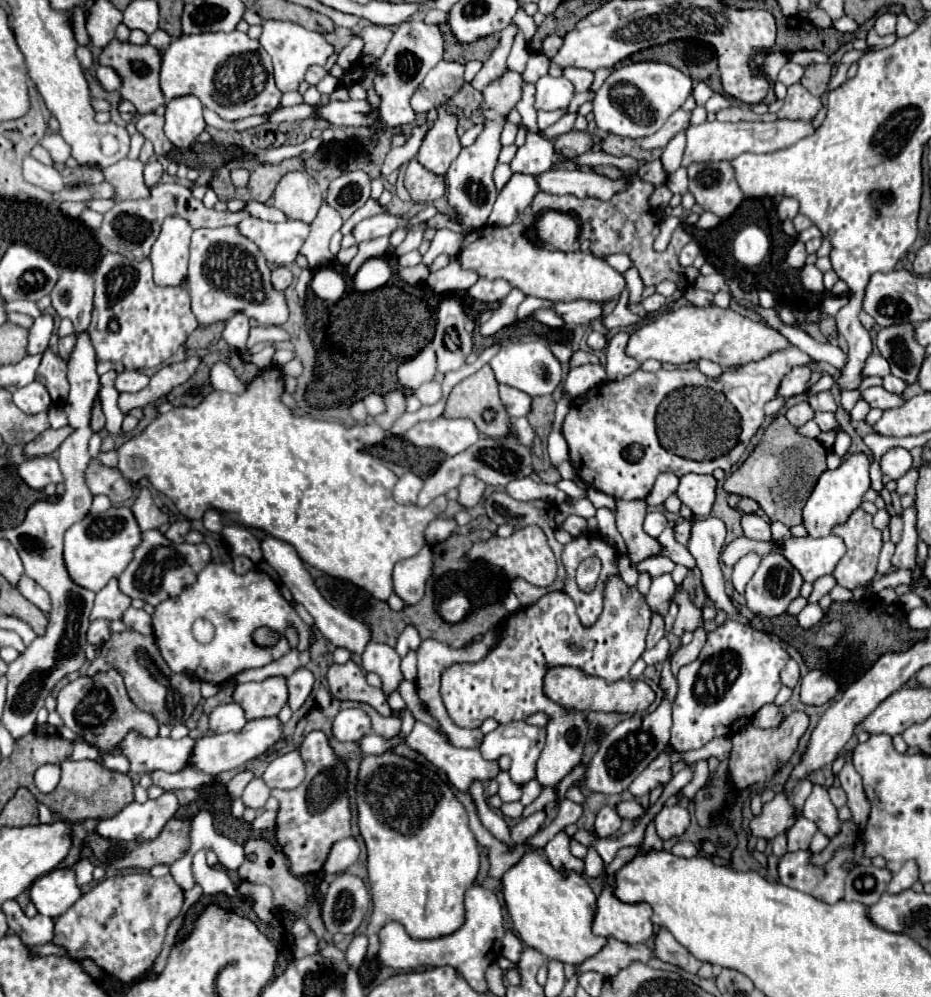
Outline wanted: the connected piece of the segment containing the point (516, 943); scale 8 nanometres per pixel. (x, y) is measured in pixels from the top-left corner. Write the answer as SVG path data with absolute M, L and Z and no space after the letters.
M507 931L503 939L503 957L507 957L511 963L517 963L521 957L521 951L523 951L521 939L513 931Z

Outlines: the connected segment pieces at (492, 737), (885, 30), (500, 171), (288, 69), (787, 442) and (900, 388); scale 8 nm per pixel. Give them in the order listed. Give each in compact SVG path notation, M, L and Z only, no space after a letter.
M511 721L487 733L479 747L481 755L489 761L497 761L501 755L511 757L511 781L525 785L535 779L535 765L545 745L545 729L527 725L525 721Z
M883 13L877 17L875 21L875 31L883 37L883 35L889 35L889 33L895 33L895 23L897 23L897 15L893 13Z
M497 163L495 173L493 173L493 179L495 179L495 187L497 187L497 191L501 191L501 189L505 187L505 183L509 181L511 175L513 175L513 171L511 171L509 165L505 165L505 163Z
M265 21L259 41L273 59L275 81L277 81L277 87L281 93L297 91L299 83L305 77L307 67L309 65L325 65L327 57L333 53L333 47L325 41L325 37L321 33L303 29L301 25L295 25L289 21Z
M779 415L765 429L761 443L753 449L745 463L725 479L723 489L727 493L743 495L757 501L771 521L781 521L789 527L795 527L803 523L801 511L805 507L805 501L809 499L819 475L827 469L825 457L827 449L817 439L801 437L787 421L787 417Z
M887 375L887 377L883 379L883 385L885 385L887 391L897 393L897 395L901 395L901 393L905 391L905 387L907 387L907 383L905 383L903 379L897 379L895 375Z

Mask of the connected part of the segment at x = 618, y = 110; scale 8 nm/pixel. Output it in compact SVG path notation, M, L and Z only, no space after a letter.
M631 63L611 73L593 99L595 123L601 131L641 139L661 129L671 113L675 113L693 91L693 81L669 63Z

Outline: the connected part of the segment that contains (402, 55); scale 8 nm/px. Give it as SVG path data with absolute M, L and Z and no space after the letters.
M405 21L395 29L393 39L387 45L387 51L375 65L373 87L381 95L381 119L387 127L403 127L415 121L415 111L411 107L411 97L417 87L423 83L431 67L443 59L443 35L437 25L427 25L423 21Z

